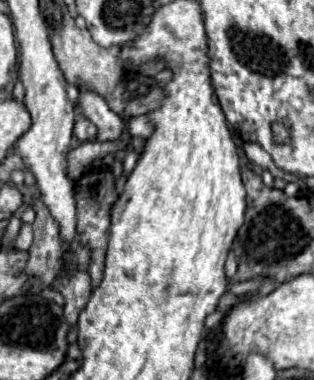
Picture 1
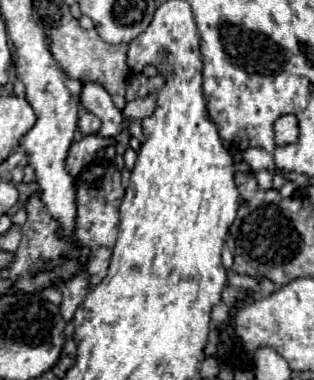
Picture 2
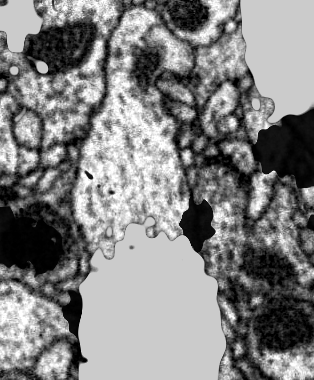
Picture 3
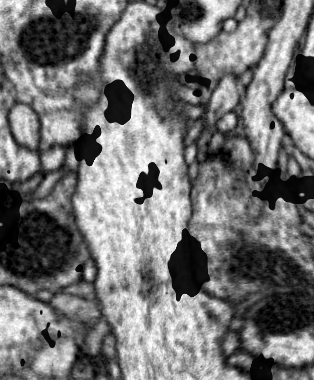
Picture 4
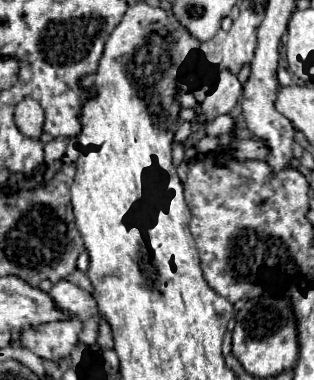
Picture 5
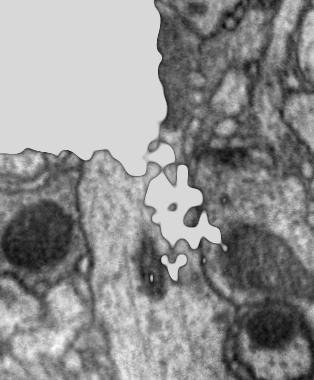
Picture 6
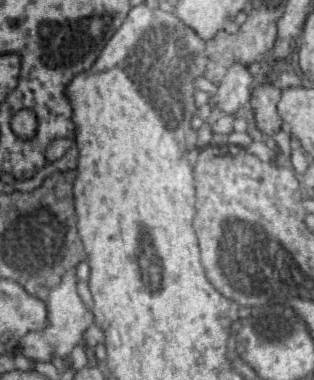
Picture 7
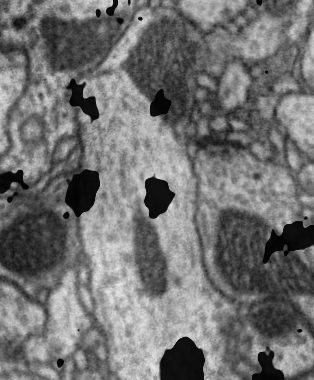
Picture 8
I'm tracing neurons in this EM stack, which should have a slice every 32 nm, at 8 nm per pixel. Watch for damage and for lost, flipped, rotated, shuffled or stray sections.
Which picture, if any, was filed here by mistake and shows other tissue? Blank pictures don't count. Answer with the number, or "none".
none

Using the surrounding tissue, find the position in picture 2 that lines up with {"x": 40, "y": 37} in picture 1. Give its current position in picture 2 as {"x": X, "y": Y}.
{"x": 34, "y": 37}

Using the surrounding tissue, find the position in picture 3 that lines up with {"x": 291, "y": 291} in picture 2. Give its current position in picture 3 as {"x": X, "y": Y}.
{"x": 23, "y": 292}

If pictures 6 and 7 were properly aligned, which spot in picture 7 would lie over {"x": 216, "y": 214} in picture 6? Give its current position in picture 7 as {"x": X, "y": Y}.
{"x": 214, "y": 213}

